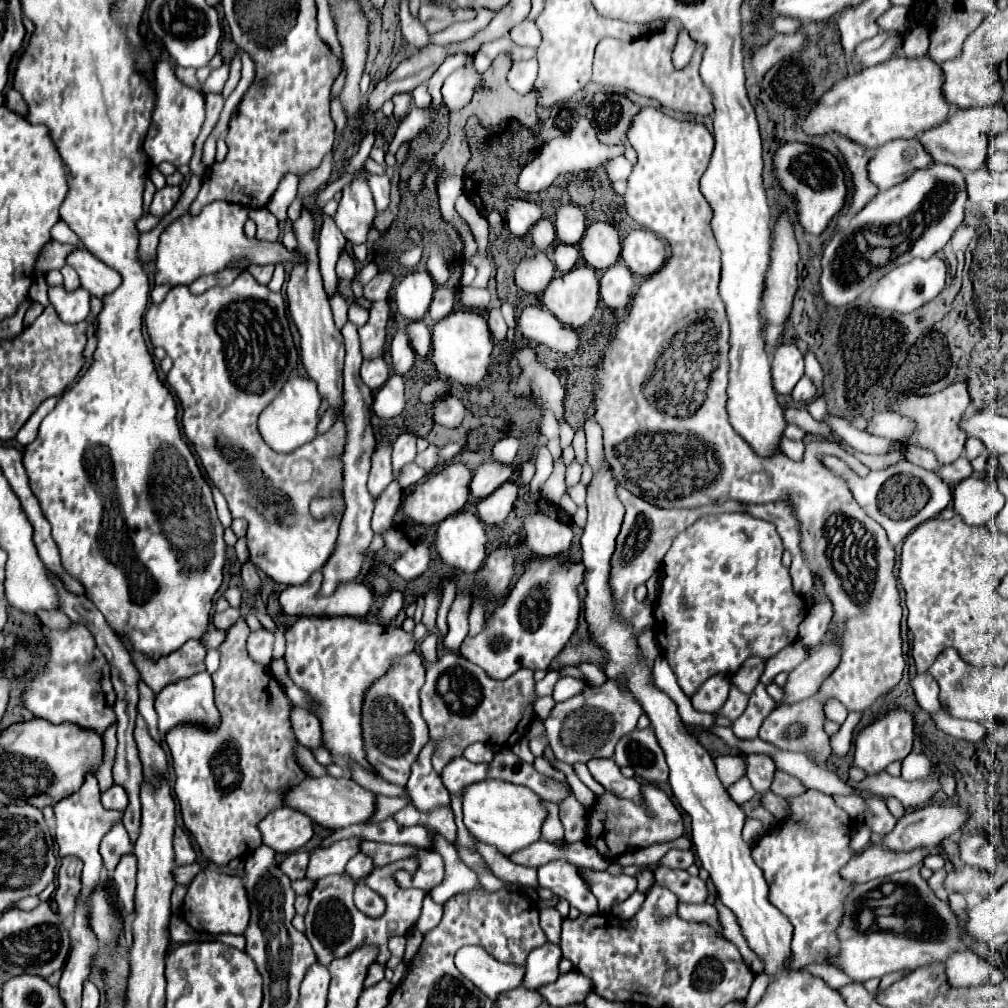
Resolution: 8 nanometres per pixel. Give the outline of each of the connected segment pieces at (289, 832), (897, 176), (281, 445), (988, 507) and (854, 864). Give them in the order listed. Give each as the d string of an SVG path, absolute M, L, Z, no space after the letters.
M282 806L260 822L260 832L266 846L274 852L288 854L302 848L312 838L314 828L312 820L304 812Z
M892 140L874 150L868 172L880 190L888 190L904 182L912 172L930 168L932 162L930 152L920 140Z
M292 376L284 384L280 396L276 396L274 402L270 406L266 406L264 412L260 414L260 420L258 420L260 434L272 446L272 450L276 450L280 454L294 452L296 448L300 448L316 438L316 426L320 422L320 416L318 416L320 402L322 402L322 398L318 394L318 388L310 378Z
M970 476L956 484L954 510L970 526L984 526L1004 508L1004 496L986 478Z
M872 844L866 850L862 850L858 856L854 856L842 868L840 874L856 884L864 884L868 880L890 876L894 872L912 868L920 864L928 854L930 854L930 848L914 848L908 852L896 852L896 850Z

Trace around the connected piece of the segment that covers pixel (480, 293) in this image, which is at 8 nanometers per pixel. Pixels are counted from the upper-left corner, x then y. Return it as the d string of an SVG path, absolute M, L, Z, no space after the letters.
M466 286L462 288L462 292L458 294L460 302L464 308L478 308L478 310L486 310L490 304L490 290L488 288L474 288L474 286Z

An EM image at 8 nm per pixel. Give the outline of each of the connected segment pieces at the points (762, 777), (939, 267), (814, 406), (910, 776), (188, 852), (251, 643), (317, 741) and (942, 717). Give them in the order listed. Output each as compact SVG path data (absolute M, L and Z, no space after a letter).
M748 754L746 758L746 776L750 778L752 786L756 792L764 792L770 788L772 778L774 778L774 762L766 754Z
M938 256L932 258L914 258L908 264L898 266L896 270L890 270L874 288L870 302L876 308L892 308L896 312L910 312L920 308L922 304L934 300L946 286L946 262Z
M822 394L822 396L818 396L816 400L812 400L810 404L808 404L808 412L812 414L812 418L814 420L818 420L818 422L822 422L824 418L826 418L826 394Z
M910 752L902 760L902 780L912 782L912 780L928 780L932 774L932 762L924 754L914 754Z
M176 828L174 852L176 852L176 864L178 866L186 866L186 864L194 864L196 862L196 850L192 846L192 840L182 828Z
M260 628L260 630L250 632L250 636L248 636L248 652L256 662L268 666L270 660L272 660L272 648L274 648L274 634L270 630Z
M294 706L290 718L292 718L294 734L296 734L296 738L302 746L306 746L306 748L324 748L320 720L316 716L312 716L310 712L306 712L300 706Z
M944 708L934 716L934 722L942 732L948 732L950 736L962 738L962 740L968 740L968 742L982 742L984 736L986 736L986 732L980 724L970 722L970 720L952 718L952 716L948 716L948 712Z

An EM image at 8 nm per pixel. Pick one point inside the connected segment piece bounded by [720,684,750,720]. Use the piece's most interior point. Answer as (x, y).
(735, 705)

